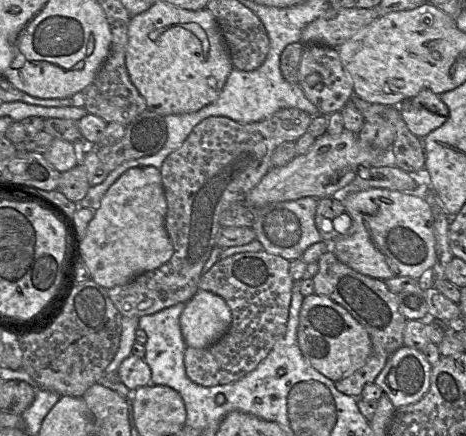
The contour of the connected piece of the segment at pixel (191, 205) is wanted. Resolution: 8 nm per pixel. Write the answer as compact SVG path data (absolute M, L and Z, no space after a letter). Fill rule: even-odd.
M297 108L281 109L260 122L242 124L227 117L215 116L194 127L182 146L172 152L160 169L167 201L165 229L173 245L171 259L159 268L140 274L125 285L107 289L108 296L123 316L140 319L178 303L187 303L199 290L203 268L216 246L221 225L220 214L231 204L241 203L246 195L272 168L271 156L284 142L296 142L308 130L311 116Z

